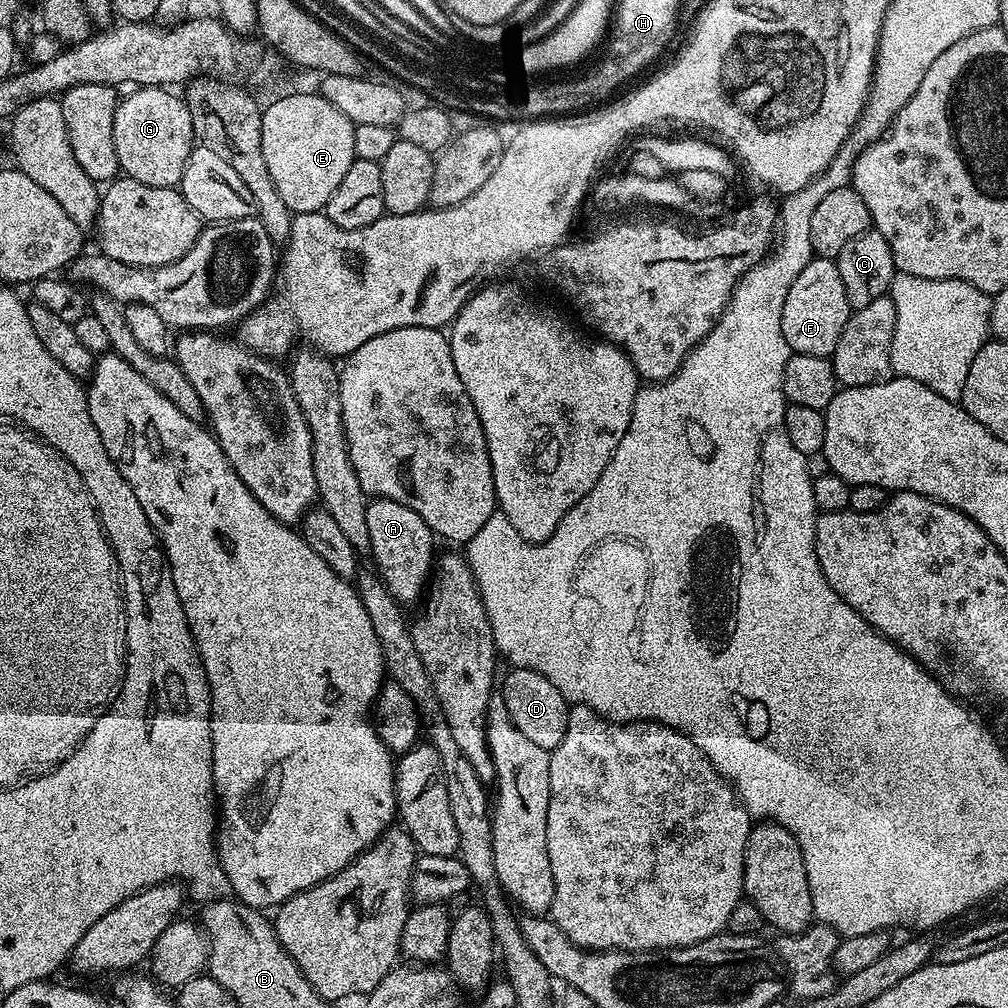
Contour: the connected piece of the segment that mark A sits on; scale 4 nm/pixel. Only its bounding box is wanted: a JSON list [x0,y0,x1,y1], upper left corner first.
[366,499,436,606]

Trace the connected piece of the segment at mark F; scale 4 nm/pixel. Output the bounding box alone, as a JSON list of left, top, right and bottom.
[782,258,853,357]

